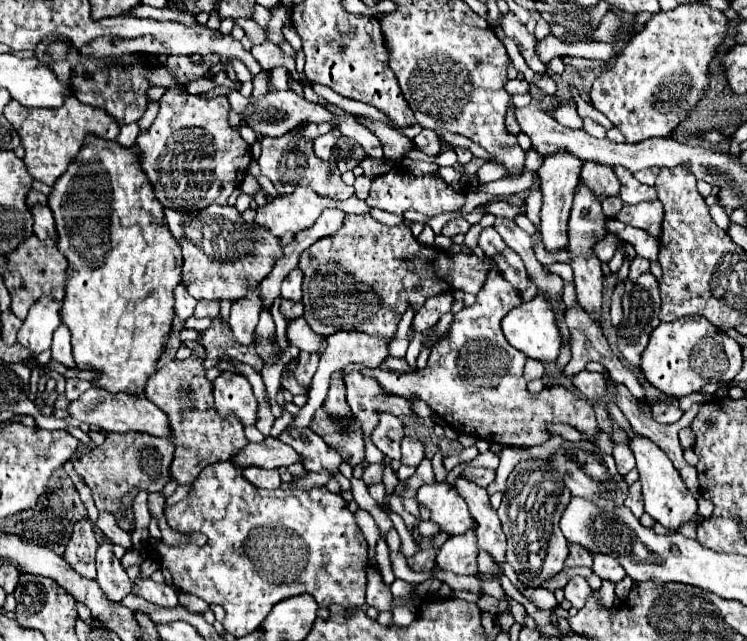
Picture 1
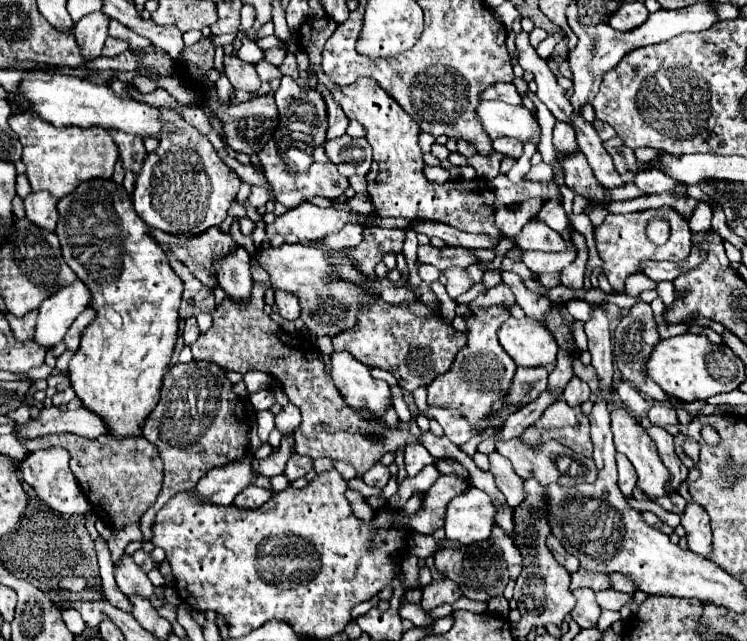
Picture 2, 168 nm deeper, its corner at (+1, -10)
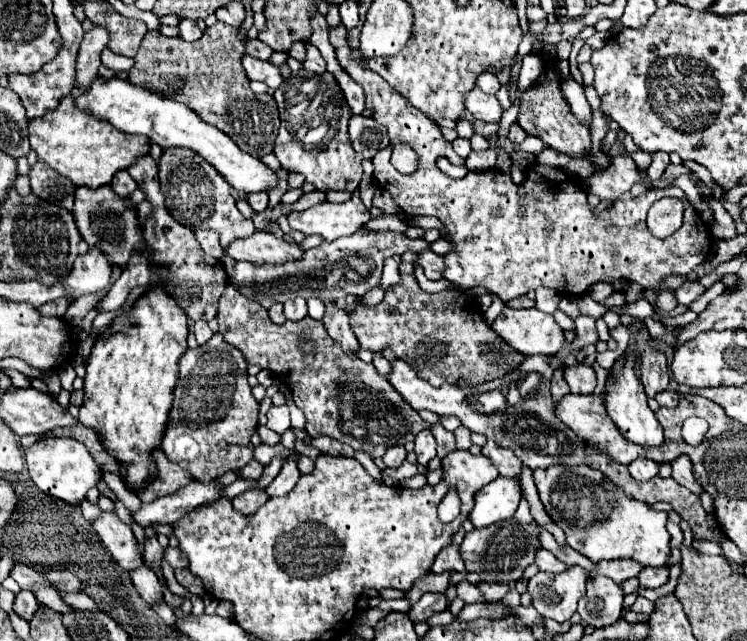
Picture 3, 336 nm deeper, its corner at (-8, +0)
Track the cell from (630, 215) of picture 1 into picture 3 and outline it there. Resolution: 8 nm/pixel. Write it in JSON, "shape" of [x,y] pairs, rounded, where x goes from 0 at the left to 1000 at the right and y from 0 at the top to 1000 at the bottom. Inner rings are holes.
{"shape":[[[461,39],[442,45],[442,64],[450,76],[450,89],[452,89],[455,101],[463,108],[463,114],[479,133],[485,133],[485,139],[490,145],[490,167],[503,170],[501,186],[519,201],[522,223],[525,226],[546,223],[562,242],[562,264],[554,273],[538,273],[522,254],[525,229],[509,236],[498,248],[498,254],[503,261],[501,279],[506,282],[506,289],[511,295],[525,301],[527,314],[541,326],[541,332],[576,335],[576,339],[586,339],[592,345],[592,351],[597,354],[597,363],[602,367],[600,376],[608,379],[602,395],[594,398],[597,420],[594,420],[592,432],[597,438],[610,441],[621,451],[648,445],[656,454],[661,454],[672,470],[683,470],[683,466],[691,466],[696,460],[704,460],[710,451],[718,451],[723,445],[734,448],[734,451],[744,451],[750,457],[755,457],[758,445],[760,445],[760,460],[776,463],[779,457],[787,454],[790,445],[795,445],[801,438],[822,441],[825,435],[835,435],[843,441],[854,441],[859,451],[881,451],[884,457],[878,460],[878,473],[881,473],[884,485],[897,488],[908,479],[902,454],[889,445],[889,432],[892,429],[921,429],[932,413],[945,407],[945,401],[953,392],[950,354],[926,326],[926,320],[921,317],[918,301],[913,295],[908,295],[908,292],[881,295],[881,298],[873,295],[873,298],[865,298],[854,307],[835,301],[818,324],[810,326],[803,335],[795,335],[793,323],[784,314],[784,301],[776,295],[776,289],[755,264],[747,264],[747,261],[742,264],[734,257],[712,254],[707,264],[704,282],[696,289],[685,285],[685,276],[680,270],[672,270],[664,264],[661,267],[628,268],[616,282],[608,282],[584,261],[584,248],[589,242],[597,242],[602,251],[613,251],[610,248],[613,242],[605,232],[605,223],[592,214],[584,189],[576,189],[576,183],[560,176],[560,170],[554,170],[554,164],[549,164],[530,139],[522,139],[522,133],[517,133],[517,126],[511,120],[506,120],[506,114],[490,108],[490,101],[485,101],[479,95],[474,95],[469,89],[469,70],[463,64],[466,61],[463,51],[466,48],[461,45]],[[892,304],[913,307],[916,323],[918,323],[916,326],[916,348],[902,367],[897,367],[892,373],[878,373],[865,354],[865,332],[867,332],[867,323],[878,310],[892,307]]]}

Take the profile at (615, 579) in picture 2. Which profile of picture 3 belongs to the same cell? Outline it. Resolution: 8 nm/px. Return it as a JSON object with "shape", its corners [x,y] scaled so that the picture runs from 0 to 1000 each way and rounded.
{"shape":[[[886,881],[886,888],[870,888],[870,885],[865,885],[854,897],[854,903],[857,903],[859,916],[878,919],[878,916],[886,916],[889,910],[894,910],[894,897],[897,897],[897,885],[894,881]]]}

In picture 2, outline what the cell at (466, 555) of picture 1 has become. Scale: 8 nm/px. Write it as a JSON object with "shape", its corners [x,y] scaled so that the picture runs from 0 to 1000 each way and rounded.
{"shape":[[[582,903],[582,906],[577,906],[577,913],[566,916],[564,947],[569,953],[574,953],[590,941],[606,941],[614,931],[617,931],[617,919],[612,916],[612,910],[606,910],[604,903]]]}

